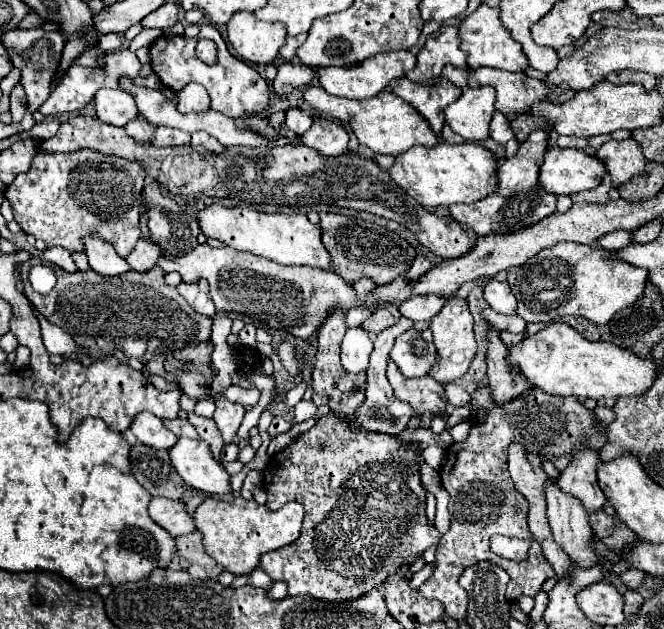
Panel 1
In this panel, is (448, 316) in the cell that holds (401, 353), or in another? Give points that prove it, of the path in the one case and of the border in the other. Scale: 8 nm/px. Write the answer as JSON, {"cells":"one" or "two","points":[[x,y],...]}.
{"cells":"two","points":[[429,329],[432,331],[433,341],[436,345],[436,350],[439,356],[436,365],[431,369],[429,375]]}

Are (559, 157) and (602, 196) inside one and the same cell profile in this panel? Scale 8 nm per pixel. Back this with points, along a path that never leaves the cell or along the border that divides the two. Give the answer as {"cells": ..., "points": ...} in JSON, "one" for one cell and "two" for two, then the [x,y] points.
{"cells":"two","points":[[570,196],[572,194],[584,193],[585,191],[595,190],[603,182],[603,177],[607,173]]}

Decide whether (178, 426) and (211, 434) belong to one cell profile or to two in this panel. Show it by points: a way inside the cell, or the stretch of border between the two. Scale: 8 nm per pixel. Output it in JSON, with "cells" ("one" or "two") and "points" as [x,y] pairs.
{"cells":"two","points":[[188,419],[188,422],[192,424],[192,426],[196,429],[196,432],[199,434],[199,439]]}

